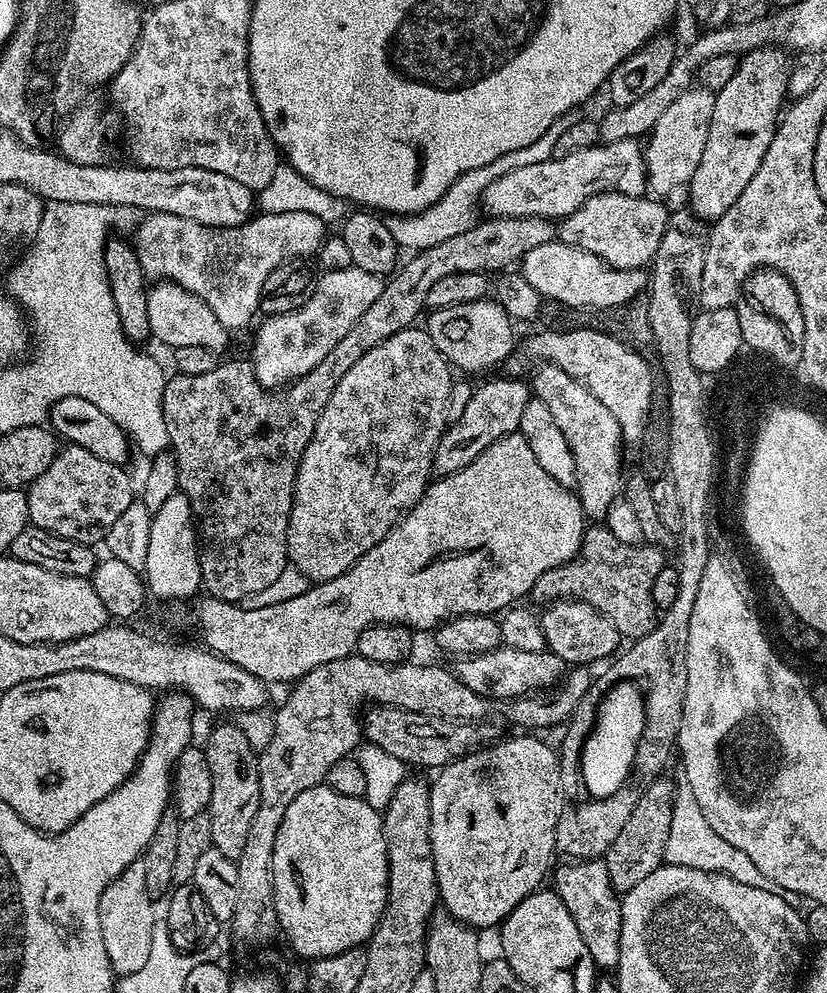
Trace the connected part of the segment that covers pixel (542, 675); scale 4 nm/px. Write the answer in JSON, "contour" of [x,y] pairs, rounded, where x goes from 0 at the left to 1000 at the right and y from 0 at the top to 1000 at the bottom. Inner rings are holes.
{"contour":[[[606,651],[597,655],[588,655],[583,659],[557,661],[550,669],[549,676],[554,684],[563,691],[568,691],[573,699],[589,701],[596,707],[624,705],[637,697],[652,697],[666,693],[669,689],[676,689],[684,680],[682,665],[661,655],[647,657]]]}

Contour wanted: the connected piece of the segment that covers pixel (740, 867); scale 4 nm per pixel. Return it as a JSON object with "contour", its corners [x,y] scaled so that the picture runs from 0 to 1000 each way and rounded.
{"contour":[[[830,792],[816,795],[814,808],[814,824],[810,827],[810,842],[805,847],[803,866],[809,870],[820,872],[834,872],[839,876],[854,876],[855,878],[877,878],[888,888],[902,888],[902,892],[930,893],[927,884],[897,860],[897,856],[888,856],[883,848],[868,844],[863,836],[859,836],[859,828],[849,824],[849,816],[844,816],[844,808],[839,808],[839,800]]]}

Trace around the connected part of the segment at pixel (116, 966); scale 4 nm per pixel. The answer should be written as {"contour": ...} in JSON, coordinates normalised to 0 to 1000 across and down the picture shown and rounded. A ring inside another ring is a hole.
{"contour":[[[173,869],[156,870],[155,874],[133,892],[128,892],[119,908],[119,928],[123,933],[123,949],[128,952],[128,965],[133,965],[133,973],[141,984],[162,981],[179,968],[181,962],[181,949],[186,941],[186,933],[191,922],[184,919],[186,904],[177,896],[177,876]]]}

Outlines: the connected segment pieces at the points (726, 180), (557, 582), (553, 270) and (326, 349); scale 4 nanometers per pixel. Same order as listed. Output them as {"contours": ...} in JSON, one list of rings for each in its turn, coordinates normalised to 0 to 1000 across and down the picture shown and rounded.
{"contours":[[[[947,47],[914,48],[894,57],[888,77],[866,94],[863,115],[859,115],[859,135],[849,151],[849,163],[830,186],[834,212],[844,221],[865,224],[892,203],[897,191],[917,175],[931,139],[938,134],[941,114],[949,108],[955,72],[954,53]]],[[[729,527],[707,531],[699,558],[670,574],[660,574],[641,597],[644,609],[661,610],[670,604],[703,604],[718,610],[750,636],[751,641],[773,642],[786,638],[796,623],[788,595],[791,582],[805,571],[804,557],[792,548],[752,546]]],[[[676,240],[641,252],[631,263],[631,277],[658,302],[674,302],[692,311],[741,311],[761,306],[785,289],[786,279],[779,270],[744,270],[728,264],[723,256],[681,246]]],[[[429,268],[407,274],[392,274],[382,283],[381,294],[372,303],[354,314],[335,314],[310,334],[305,342],[305,374],[318,391],[342,391],[365,381],[423,336],[423,328],[443,316],[447,307],[462,296],[466,283],[457,276],[446,276]]]]}

